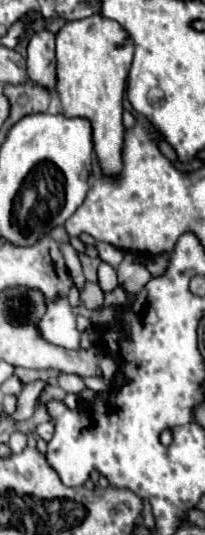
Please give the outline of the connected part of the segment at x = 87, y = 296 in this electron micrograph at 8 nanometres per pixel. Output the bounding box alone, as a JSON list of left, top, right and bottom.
[81,282,105,310]

